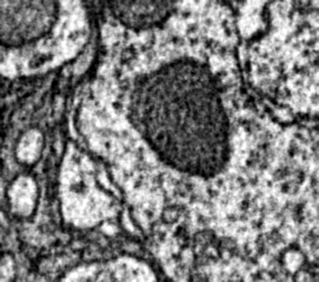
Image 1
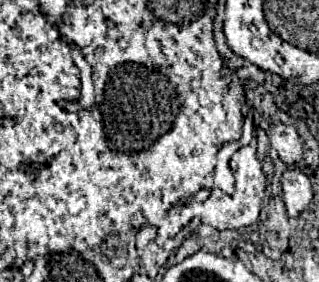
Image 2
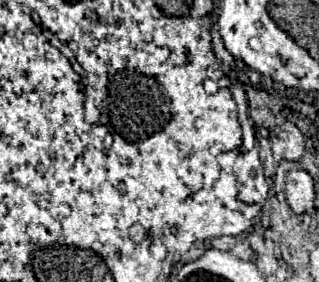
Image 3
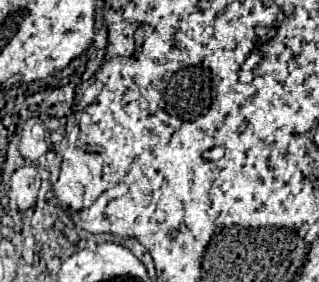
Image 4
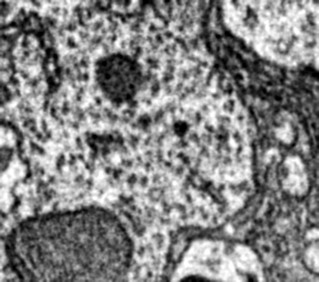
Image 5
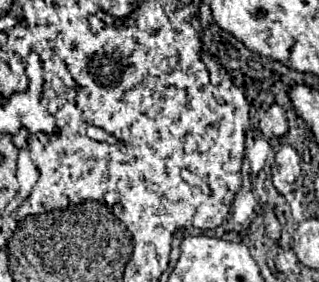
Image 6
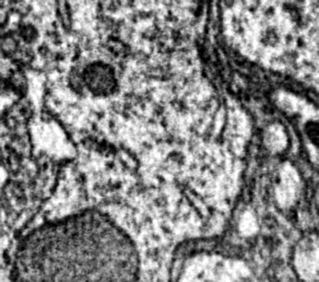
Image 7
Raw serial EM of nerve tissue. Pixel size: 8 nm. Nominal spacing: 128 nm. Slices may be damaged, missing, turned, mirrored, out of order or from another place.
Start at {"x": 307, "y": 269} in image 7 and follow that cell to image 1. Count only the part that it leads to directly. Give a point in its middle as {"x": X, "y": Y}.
{"x": 0, "y": 273}

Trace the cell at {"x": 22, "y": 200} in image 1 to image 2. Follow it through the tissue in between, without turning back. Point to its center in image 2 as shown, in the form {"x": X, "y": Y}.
{"x": 297, "y": 193}

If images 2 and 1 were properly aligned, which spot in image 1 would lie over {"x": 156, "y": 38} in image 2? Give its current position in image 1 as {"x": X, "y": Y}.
{"x": 162, "y": 38}

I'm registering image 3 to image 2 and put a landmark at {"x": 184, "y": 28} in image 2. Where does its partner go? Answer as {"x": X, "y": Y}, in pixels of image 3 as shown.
{"x": 183, "y": 32}

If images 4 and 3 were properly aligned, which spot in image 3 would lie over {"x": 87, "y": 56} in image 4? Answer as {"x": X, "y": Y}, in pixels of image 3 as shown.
{"x": 231, "y": 59}

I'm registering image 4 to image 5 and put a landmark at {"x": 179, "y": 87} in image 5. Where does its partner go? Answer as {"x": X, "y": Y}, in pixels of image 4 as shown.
{"x": 137, "y": 95}

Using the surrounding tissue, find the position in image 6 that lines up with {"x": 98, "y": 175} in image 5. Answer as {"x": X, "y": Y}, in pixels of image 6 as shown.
{"x": 91, "y": 172}

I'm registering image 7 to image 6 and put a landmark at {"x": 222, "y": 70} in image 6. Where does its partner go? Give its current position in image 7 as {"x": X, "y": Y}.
{"x": 226, "y": 86}

